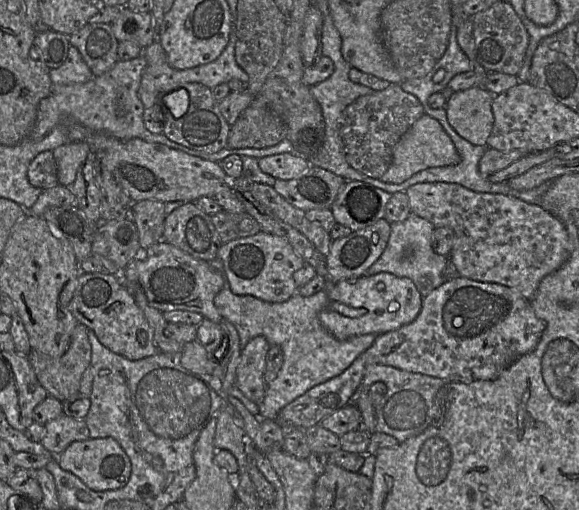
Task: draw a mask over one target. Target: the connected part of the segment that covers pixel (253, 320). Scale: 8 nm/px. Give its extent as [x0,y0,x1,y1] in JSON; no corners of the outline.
[214,280,377,419]

